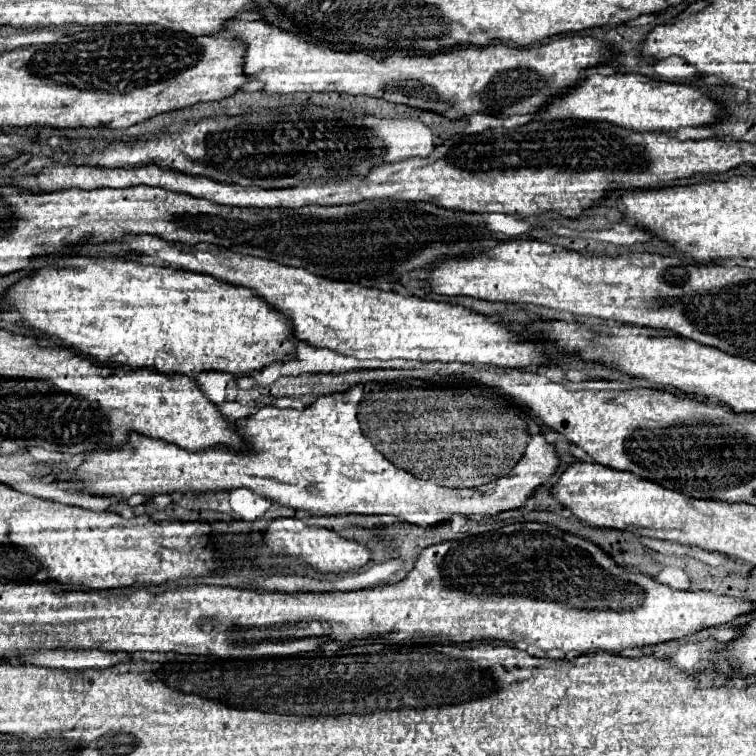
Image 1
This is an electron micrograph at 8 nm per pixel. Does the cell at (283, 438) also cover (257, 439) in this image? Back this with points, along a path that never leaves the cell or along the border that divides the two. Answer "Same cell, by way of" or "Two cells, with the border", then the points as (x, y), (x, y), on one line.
Same cell, by way of (285, 434), (266, 424), (263, 434)

